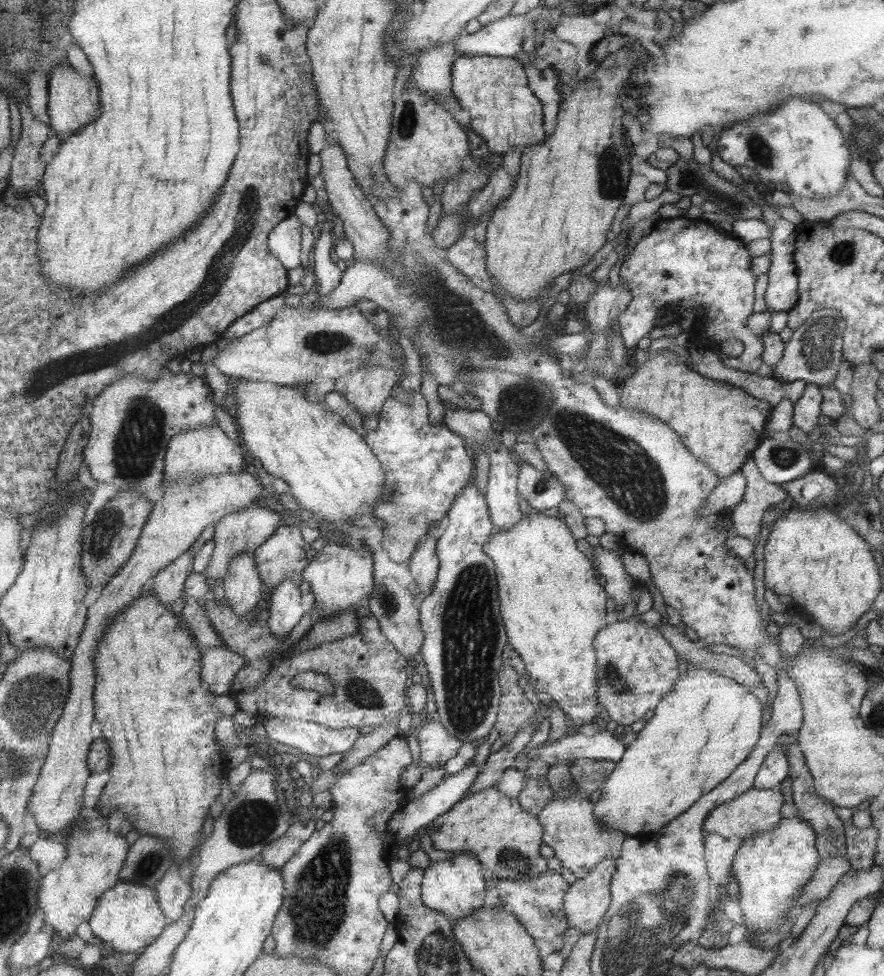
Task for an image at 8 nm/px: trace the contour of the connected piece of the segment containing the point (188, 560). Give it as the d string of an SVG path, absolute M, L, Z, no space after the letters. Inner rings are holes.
M189 547L153 576L150 589L159 603L170 606L171 602L182 597L185 578L192 572L193 558L192 548Z

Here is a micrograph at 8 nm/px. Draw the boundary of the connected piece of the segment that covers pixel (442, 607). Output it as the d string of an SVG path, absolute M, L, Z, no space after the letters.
M475 482L467 484L444 516L435 545L438 558L435 582L429 594L417 603L424 636L420 653L435 699L434 719L451 736L474 745L486 740L497 719L501 650L507 640L498 600L497 572L484 551L493 528L485 496L477 490Z

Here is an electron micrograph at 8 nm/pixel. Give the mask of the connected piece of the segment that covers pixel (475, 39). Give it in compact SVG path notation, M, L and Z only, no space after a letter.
M524 15L505 16L501 19L489 22L482 26L478 31L467 34L462 32L455 42L455 56L459 55L485 55L485 56L500 56L503 58L511 58L515 54L520 54L524 49L522 41L524 35L530 32L531 18Z

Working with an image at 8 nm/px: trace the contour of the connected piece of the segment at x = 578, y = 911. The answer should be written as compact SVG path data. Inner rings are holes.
M605 859L597 864L594 870L585 878L577 879L573 884L569 885L569 890L562 900L565 905L565 913L567 924L571 927L578 928L581 933L587 931L595 931L603 915L610 908L611 892L610 882L615 871L615 859Z

